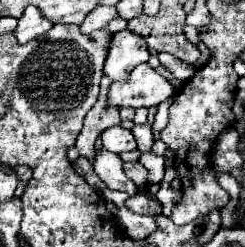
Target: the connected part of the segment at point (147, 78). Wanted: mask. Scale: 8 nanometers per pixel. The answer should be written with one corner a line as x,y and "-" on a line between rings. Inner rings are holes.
149,63
137,65
125,81
111,83
109,103
115,107
151,107
171,99
173,85

